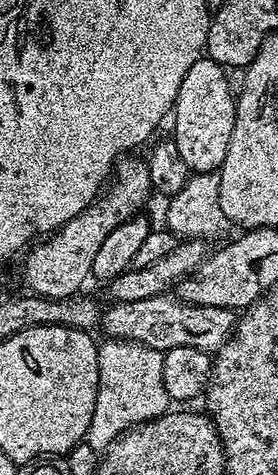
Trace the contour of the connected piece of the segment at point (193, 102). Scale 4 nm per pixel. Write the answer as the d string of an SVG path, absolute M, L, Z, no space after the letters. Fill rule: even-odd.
M202 55L196 60L194 67L190 67L190 71L186 71L186 79L182 79L182 87L178 87L174 106L176 122L173 123L172 129L176 132L174 140L178 151L182 155L182 159L186 159L186 167L192 173L215 173L219 170L220 164L226 161L226 151L230 147L230 135L234 135L237 98L230 91L228 78L229 74L226 72L225 66L210 59L207 55Z

